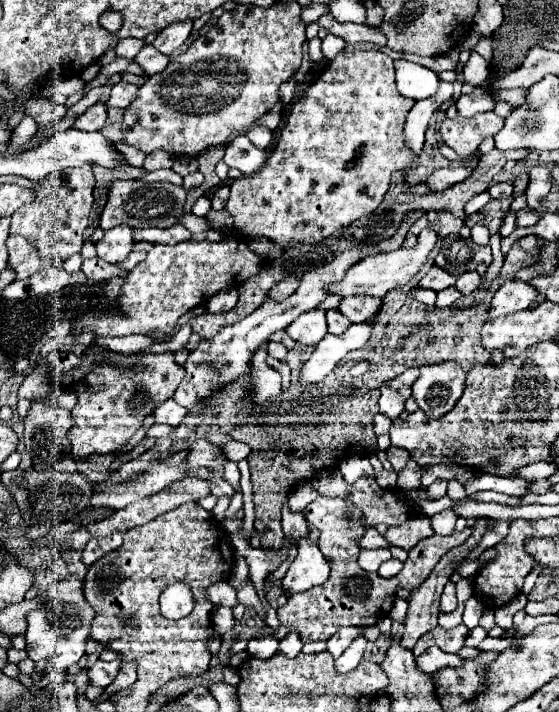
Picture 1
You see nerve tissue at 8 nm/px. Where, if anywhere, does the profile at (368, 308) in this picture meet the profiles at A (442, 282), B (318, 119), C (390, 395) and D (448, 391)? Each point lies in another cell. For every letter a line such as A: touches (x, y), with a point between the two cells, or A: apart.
A: apart
B: apart
C: apart
D: apart

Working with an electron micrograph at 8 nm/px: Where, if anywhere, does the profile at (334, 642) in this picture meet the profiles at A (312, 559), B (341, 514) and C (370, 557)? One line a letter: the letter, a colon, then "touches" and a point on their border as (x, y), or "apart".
A: apart
B: touches (343, 626)
C: apart

